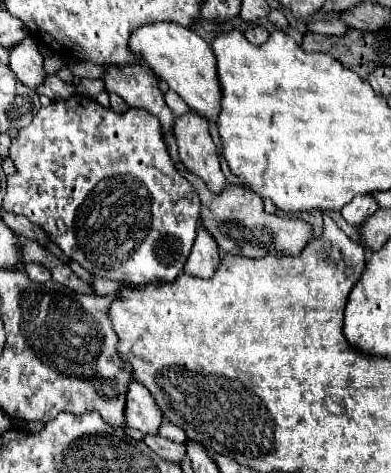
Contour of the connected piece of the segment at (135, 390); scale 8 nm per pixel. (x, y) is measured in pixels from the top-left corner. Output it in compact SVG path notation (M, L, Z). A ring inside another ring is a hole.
M130 383L130 391L126 393L126 427L138 429L144 435L156 435L162 423L162 413L154 403L150 391L138 383Z

